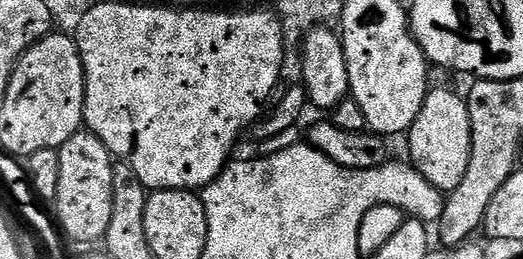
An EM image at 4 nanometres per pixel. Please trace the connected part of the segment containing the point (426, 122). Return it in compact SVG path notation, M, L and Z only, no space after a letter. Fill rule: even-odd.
M432 87L423 99L421 110L413 122L410 132L406 133L407 148L411 151L409 163L419 172L425 182L429 182L442 194L449 194L461 186L461 178L465 178L465 170L469 170L469 154L471 153L471 119L467 113L467 102L462 95L450 92L447 88Z

